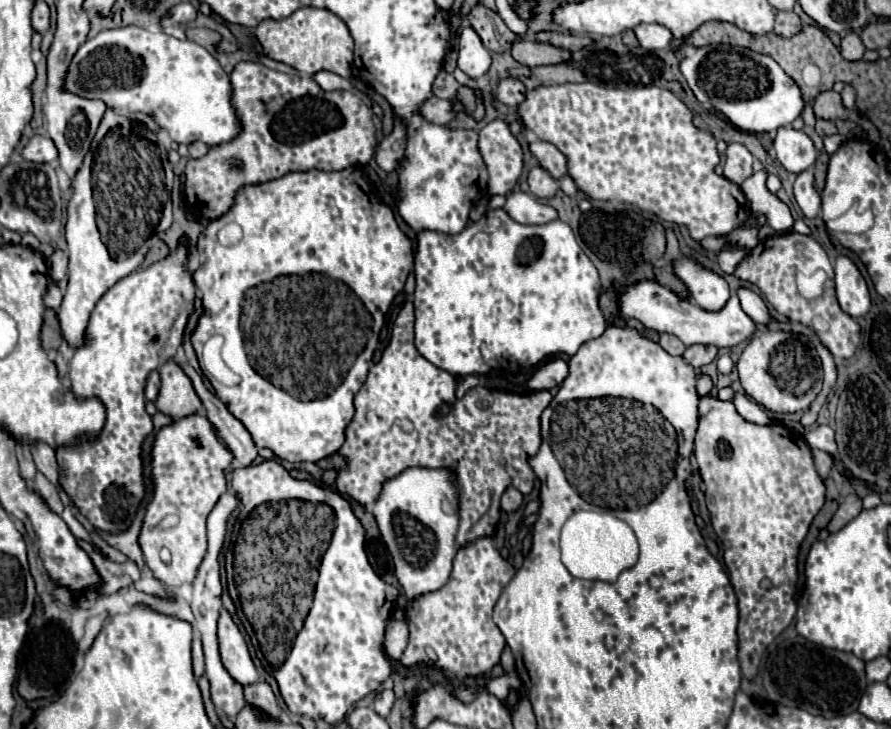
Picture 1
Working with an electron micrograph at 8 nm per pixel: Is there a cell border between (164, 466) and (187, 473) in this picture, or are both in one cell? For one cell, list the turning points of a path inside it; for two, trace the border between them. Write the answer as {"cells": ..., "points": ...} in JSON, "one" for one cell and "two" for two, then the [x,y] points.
{"cells":"one","points":[[174,470]]}

